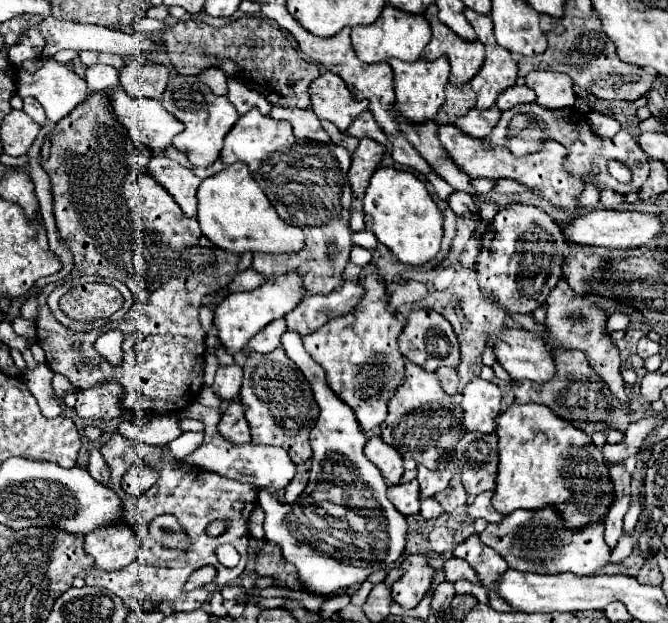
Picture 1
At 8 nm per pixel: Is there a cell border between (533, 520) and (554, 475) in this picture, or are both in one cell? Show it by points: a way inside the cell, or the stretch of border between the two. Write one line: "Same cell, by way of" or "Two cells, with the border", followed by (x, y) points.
Two cells, with the border (504, 516), (511, 515), (518, 509), (537, 511), (550, 506), (555, 507), (555, 510), (559, 512), (567, 528), (579, 529), (593, 523)

